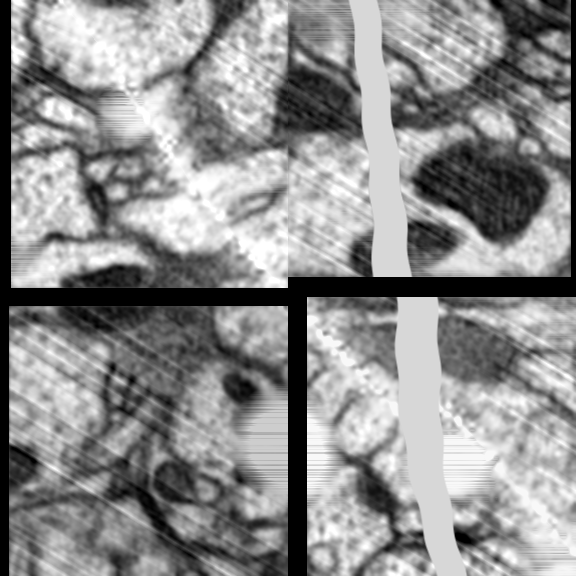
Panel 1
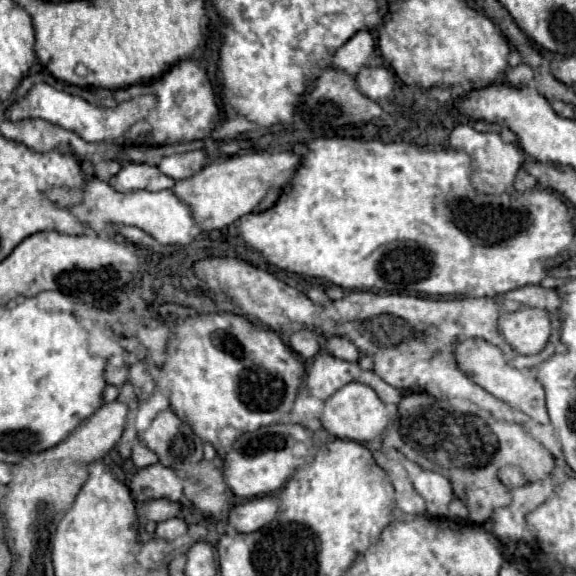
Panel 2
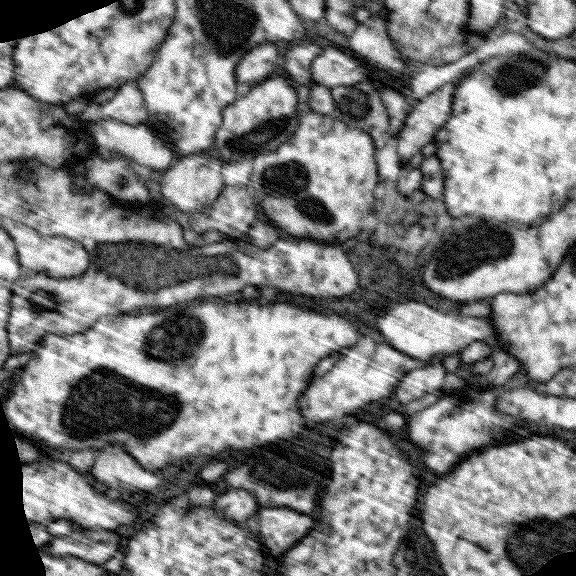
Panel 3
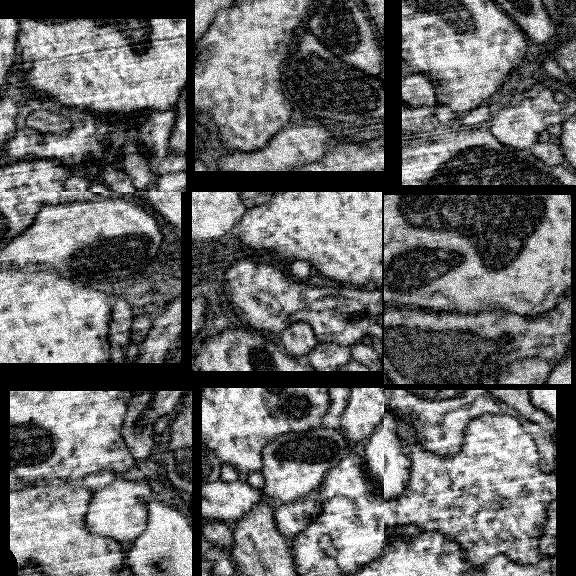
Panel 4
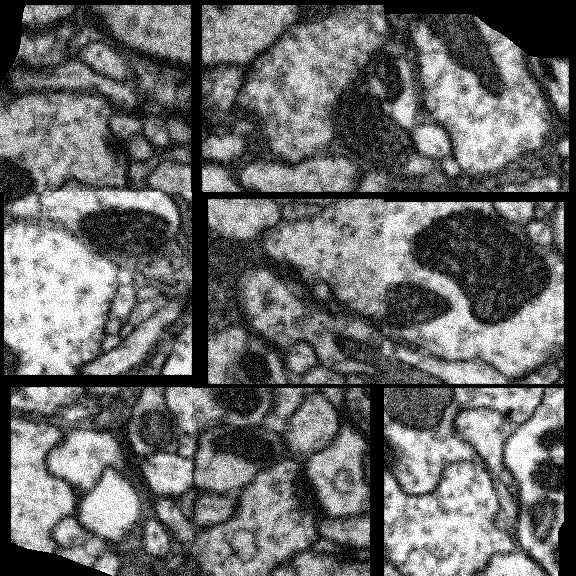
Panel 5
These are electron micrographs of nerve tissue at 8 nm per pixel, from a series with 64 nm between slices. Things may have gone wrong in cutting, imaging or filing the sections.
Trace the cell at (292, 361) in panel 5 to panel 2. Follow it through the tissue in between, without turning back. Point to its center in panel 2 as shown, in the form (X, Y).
(305, 342)

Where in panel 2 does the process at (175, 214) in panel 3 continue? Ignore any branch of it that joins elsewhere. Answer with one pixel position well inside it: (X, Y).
(329, 373)

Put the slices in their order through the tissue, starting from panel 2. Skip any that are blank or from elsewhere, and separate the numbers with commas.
2, 3, 1, 5, 4

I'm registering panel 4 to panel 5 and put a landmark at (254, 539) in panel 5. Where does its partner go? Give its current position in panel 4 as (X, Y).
(335, 537)

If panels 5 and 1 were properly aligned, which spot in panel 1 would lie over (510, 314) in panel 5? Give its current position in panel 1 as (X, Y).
(522, 230)

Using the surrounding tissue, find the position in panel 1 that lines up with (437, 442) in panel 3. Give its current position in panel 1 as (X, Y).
(174, 100)

